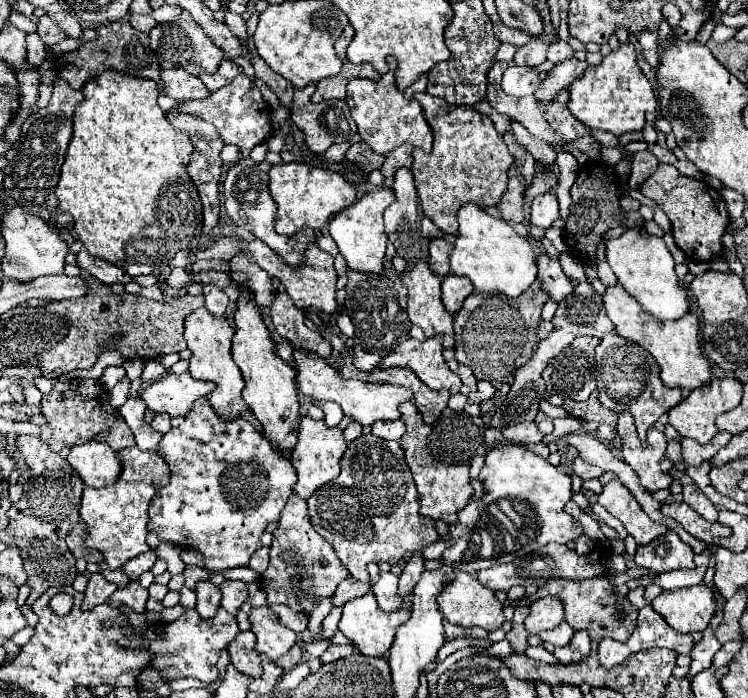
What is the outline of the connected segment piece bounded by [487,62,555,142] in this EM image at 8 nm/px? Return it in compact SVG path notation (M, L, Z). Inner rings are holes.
M495 62L493 68L489 70L487 78L489 78L489 86L487 86L487 98L489 104L501 112L511 116L513 120L521 122L533 136L545 140L545 142L553 142L553 132L549 130L549 124L545 122L545 110L549 106L549 102L545 106L537 106L535 98L513 98L507 96L501 88L501 76L507 70L505 62Z

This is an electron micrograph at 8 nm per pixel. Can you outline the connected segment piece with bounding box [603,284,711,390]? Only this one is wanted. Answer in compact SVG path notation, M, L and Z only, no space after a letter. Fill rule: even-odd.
M619 284L615 288L607 288L603 302L607 308L607 316L615 324L617 334L643 346L657 360L661 368L661 380L667 388L695 390L711 382L711 364L703 356L701 344L699 344L699 316L697 314L685 314L679 320L659 320L647 314L633 296L621 290Z

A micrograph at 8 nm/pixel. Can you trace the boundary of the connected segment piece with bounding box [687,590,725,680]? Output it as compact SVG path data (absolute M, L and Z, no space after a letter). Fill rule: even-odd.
M715 590L715 598L717 598L717 602L719 602L717 616L713 618L711 626L703 632L703 640L701 640L701 642L697 642L697 646L693 648L693 654L691 654L693 662L691 662L691 666L689 666L687 680L693 680L693 676L695 676L697 672L711 668L713 656L715 656L715 652L721 648L721 644L719 644L719 642L717 642L717 638L715 638L715 630L717 630L717 626L721 624L721 612L723 612L721 608L723 608L723 602L725 602L725 600L721 600L721 596L717 594L717 590Z

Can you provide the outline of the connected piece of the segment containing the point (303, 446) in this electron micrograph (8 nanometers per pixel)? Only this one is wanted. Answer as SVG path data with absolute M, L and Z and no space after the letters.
M303 416L301 418L301 424L299 424L299 438L297 438L297 446L293 448L291 452L291 462L299 474L299 480L293 488L293 492L307 500L317 488L321 488L323 484L331 482L333 478L339 476L339 470L341 470L341 456L347 448L347 442L343 438L343 432L339 428L329 428L325 426L323 420L311 420L309 416Z

